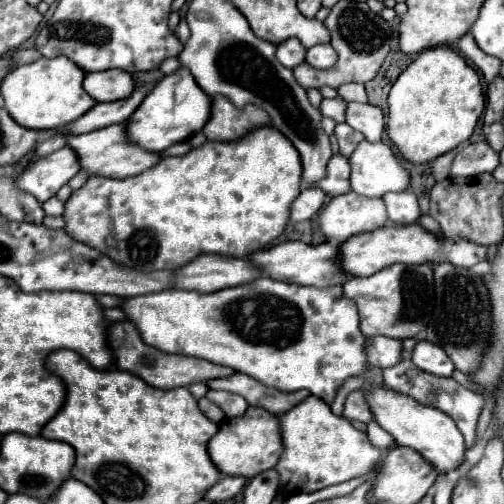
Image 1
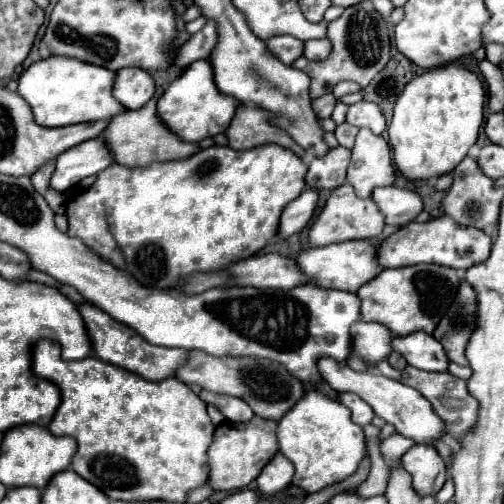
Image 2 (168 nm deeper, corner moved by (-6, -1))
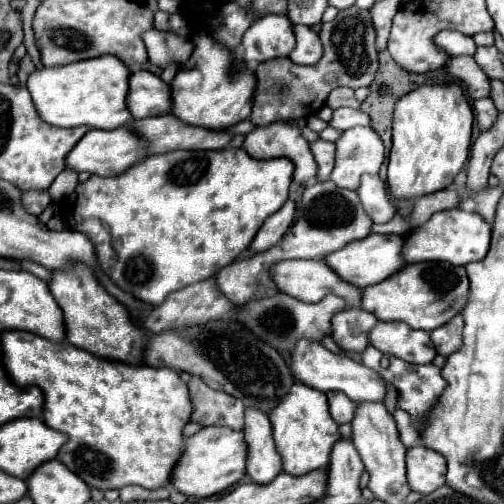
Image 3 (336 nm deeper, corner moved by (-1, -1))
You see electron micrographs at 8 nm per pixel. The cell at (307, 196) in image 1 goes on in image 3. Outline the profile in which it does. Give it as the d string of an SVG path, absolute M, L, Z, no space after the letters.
M288 200L276 214L272 214L262 224L262 228L258 230L258 234L254 236L254 240L250 244L250 250L264 252L264 250L272 248L274 244L278 244L282 240L282 236L286 234L286 230L290 228L292 220L294 220L294 202Z

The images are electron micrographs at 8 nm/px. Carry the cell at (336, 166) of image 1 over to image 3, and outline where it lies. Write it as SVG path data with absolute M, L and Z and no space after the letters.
M316 140L310 144L310 150L316 158L318 164L318 178L326 180L334 168L336 162L336 146L334 142L326 142L326 140Z

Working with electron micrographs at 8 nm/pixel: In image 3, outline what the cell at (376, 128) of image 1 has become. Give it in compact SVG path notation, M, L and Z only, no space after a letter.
M338 108L332 114L332 120L328 122L328 126L336 128L336 130L348 130L354 126L368 126L370 118L362 112L362 110L354 110L354 108Z

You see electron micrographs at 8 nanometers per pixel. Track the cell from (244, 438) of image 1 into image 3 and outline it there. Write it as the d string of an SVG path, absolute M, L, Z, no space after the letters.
M206 426L200 428L194 436L184 440L184 450L176 462L176 468L172 470L170 484L172 488L186 496L206 498L236 484L244 476L244 472L246 472L244 432L234 432L224 426Z

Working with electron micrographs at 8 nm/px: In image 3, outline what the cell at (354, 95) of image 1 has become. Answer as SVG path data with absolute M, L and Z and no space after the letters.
M336 88L330 92L328 102L326 102L332 110L342 108L342 106L350 106L350 108L360 108L360 102L354 96L352 88Z

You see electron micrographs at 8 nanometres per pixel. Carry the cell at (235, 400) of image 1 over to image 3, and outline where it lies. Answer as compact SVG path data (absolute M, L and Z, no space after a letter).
M198 376L188 380L188 390L192 402L190 422L202 426L228 426L232 430L244 428L244 404L238 398L208 388Z

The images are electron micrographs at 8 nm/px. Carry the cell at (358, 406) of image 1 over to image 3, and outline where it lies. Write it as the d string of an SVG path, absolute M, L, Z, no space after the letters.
M328 392L326 396L328 396L330 416L334 418L336 424L344 424L344 422L350 422L354 418L356 404L350 402L350 398L346 398L346 394L342 394L342 392Z

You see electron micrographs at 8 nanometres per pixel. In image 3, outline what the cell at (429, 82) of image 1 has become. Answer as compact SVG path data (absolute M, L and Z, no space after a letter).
M420 86L406 94L394 110L392 150L388 158L388 188L392 198L418 198L452 184L470 152L474 114L464 90L452 86Z

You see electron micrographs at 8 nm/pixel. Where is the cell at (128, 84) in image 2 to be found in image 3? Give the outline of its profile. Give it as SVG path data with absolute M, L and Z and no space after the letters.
M138 70L130 78L128 106L134 120L168 114L172 110L170 86L160 76Z

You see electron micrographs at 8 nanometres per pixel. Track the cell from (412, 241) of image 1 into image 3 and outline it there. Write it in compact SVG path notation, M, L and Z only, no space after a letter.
M460 208L442 210L436 212L426 224L412 230L412 234L404 242L402 256L408 264L438 260L438 262L454 262L454 266L466 266L470 262L482 260L488 254L490 232L492 226L476 212L464 212Z

